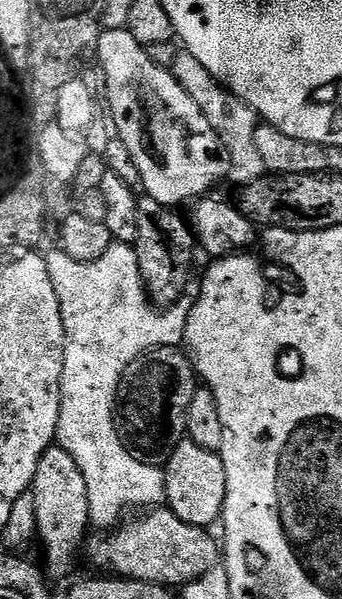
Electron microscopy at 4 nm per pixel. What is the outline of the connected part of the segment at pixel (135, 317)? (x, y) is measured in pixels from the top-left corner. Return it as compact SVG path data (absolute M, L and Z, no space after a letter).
M114 242L108 252L104 252L104 256L91 262L72 260L72 256L62 253L58 248L54 248L51 254L47 253L45 259L48 276L52 276L52 288L56 290L60 304L60 316L66 337L56 442L64 448L64 452L72 456L72 460L76 460L84 476L84 484L88 488L90 526L106 532L119 525L123 517L122 510L130 510L133 506L154 508L166 497L165 473L159 467L140 464L140 460L136 460L136 456L132 456L128 448L124 448L114 427L114 397L118 391L120 376L128 368L128 364L132 364L132 360L147 351L157 350L160 346L178 348L183 345L191 303L179 300L167 305L163 314L153 310L158 308L152 305L147 295L134 247L124 242Z

